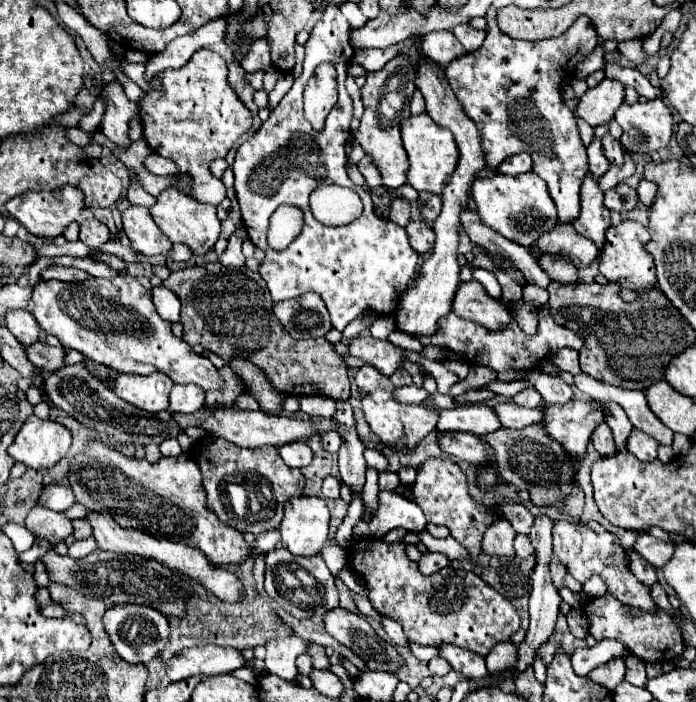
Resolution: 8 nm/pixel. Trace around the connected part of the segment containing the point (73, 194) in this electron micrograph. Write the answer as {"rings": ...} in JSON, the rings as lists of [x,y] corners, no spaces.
{"rings":[[[62,186],[56,192],[28,192],[20,198],[12,198],[6,202],[6,212],[16,218],[30,234],[38,238],[52,240],[56,236],[62,236],[62,232],[68,228],[70,222],[76,222],[80,218],[80,212],[84,210],[84,194],[76,186]]]}

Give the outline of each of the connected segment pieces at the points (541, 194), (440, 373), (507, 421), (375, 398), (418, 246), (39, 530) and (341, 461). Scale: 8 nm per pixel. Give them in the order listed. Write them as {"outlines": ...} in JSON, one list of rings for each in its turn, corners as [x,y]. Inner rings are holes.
{"outlines":[[[[534,172],[520,176],[494,174],[490,178],[478,178],[472,186],[472,196],[482,224],[526,248],[538,242],[538,238],[550,232],[558,222],[558,210],[546,190],[546,184]]],[[[406,350],[404,354],[406,354],[406,360],[412,360],[412,362],[418,362],[418,364],[424,364],[424,368],[426,368],[428,372],[432,372],[432,376],[434,376],[436,382],[438,382],[438,392],[448,392],[448,390],[460,380],[454,372],[446,370],[440,362],[432,362],[432,360],[422,358],[420,354],[414,354],[414,352],[410,352],[410,350]]],[[[500,402],[494,408],[494,414],[500,418],[500,424],[504,428],[524,428],[528,424],[538,424],[542,414],[540,408],[520,408],[514,402]]],[[[362,364],[354,376],[356,386],[362,398],[362,410],[370,430],[380,438],[382,444],[392,444],[398,448],[414,448],[428,432],[436,428],[438,412],[434,408],[426,408],[422,404],[400,404],[394,396],[396,386],[390,378],[386,378],[378,368],[370,364]]],[[[422,220],[422,222],[408,222],[406,226],[410,244],[414,246],[414,250],[418,250],[420,254],[426,254],[432,250],[432,242],[434,242],[434,230]]],[[[34,506],[32,512],[28,512],[26,528],[36,538],[48,540],[50,546],[56,546],[72,534],[72,522],[64,514],[48,510],[44,506]]],[[[336,402],[336,408],[338,408],[338,412],[332,420],[340,424],[338,434],[342,436],[342,448],[338,450],[338,470],[340,470],[342,482],[348,488],[362,492],[364,472],[366,472],[366,462],[364,462],[366,446],[362,444],[362,440],[356,434],[350,404],[348,402]]]]}

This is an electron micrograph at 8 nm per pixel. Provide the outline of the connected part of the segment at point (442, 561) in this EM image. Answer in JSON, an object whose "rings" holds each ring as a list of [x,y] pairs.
{"rings":[[[426,552],[426,554],[422,554],[422,558],[420,558],[420,562],[418,562],[418,568],[420,568],[420,572],[422,574],[434,574],[434,572],[438,572],[438,570],[442,570],[444,566],[448,566],[448,558],[446,558],[446,554],[434,554],[434,552]]]}

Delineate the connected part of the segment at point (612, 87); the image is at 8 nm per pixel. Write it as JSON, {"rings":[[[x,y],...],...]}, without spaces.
{"rings":[[[602,80],[598,86],[590,88],[578,100],[574,114],[576,118],[582,118],[592,128],[596,128],[600,124],[608,124],[622,102],[624,102],[624,88],[618,82]]]}

